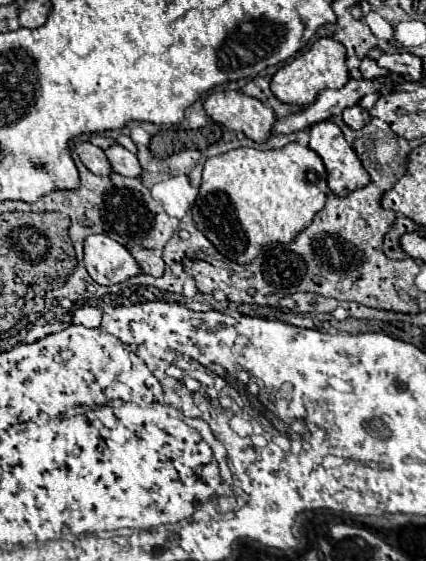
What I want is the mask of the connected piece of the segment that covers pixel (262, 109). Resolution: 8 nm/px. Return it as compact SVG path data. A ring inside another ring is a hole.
M220 90L208 94L204 98L204 110L214 122L224 124L228 130L242 132L258 144L272 136L272 126L276 122L270 106L240 90Z

